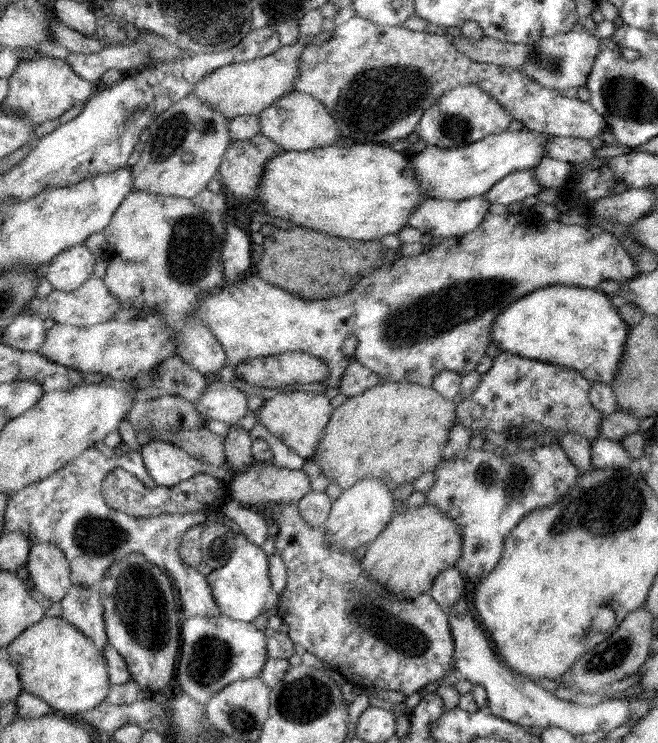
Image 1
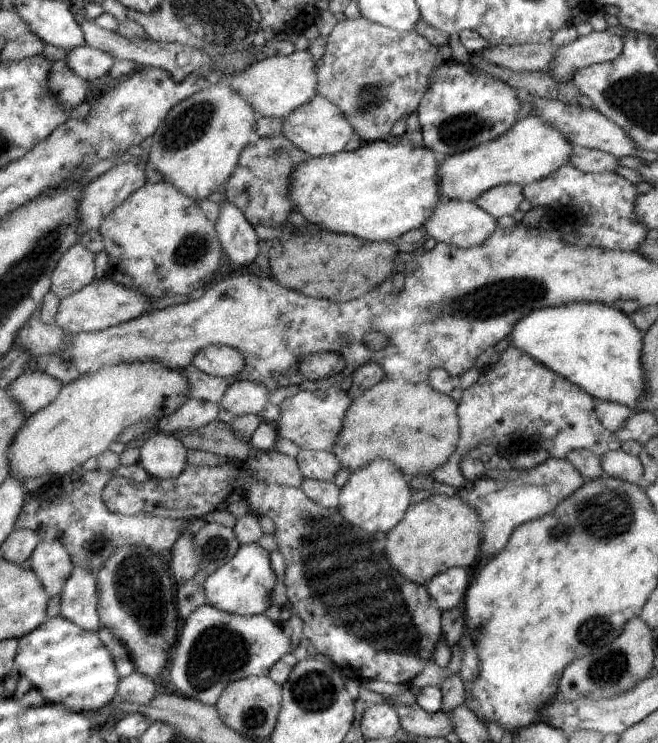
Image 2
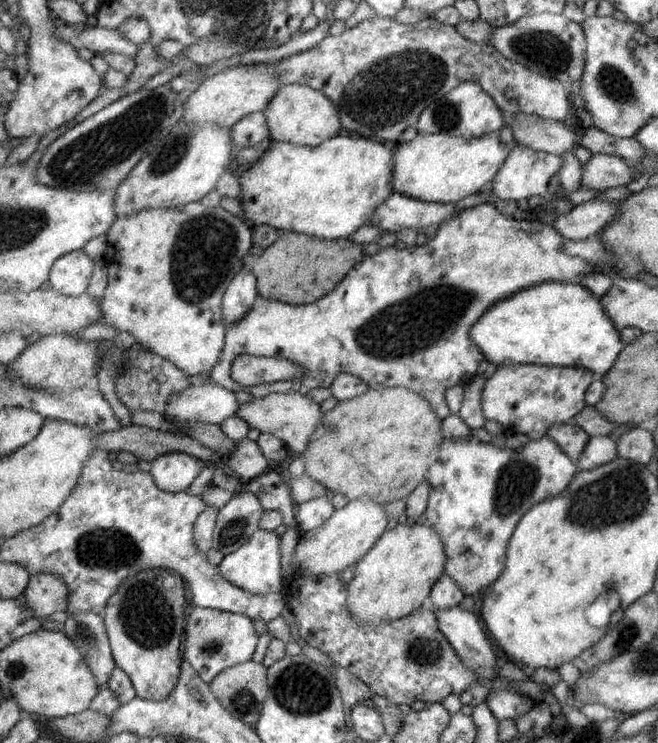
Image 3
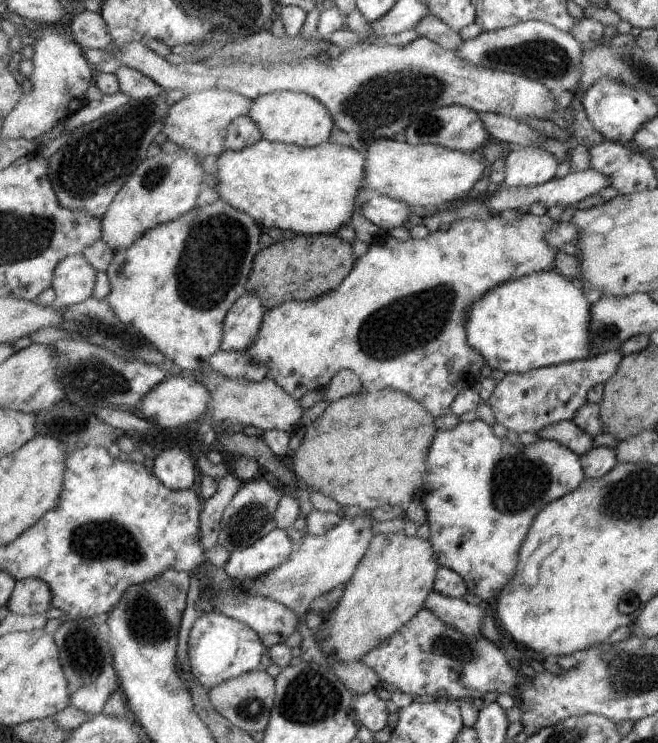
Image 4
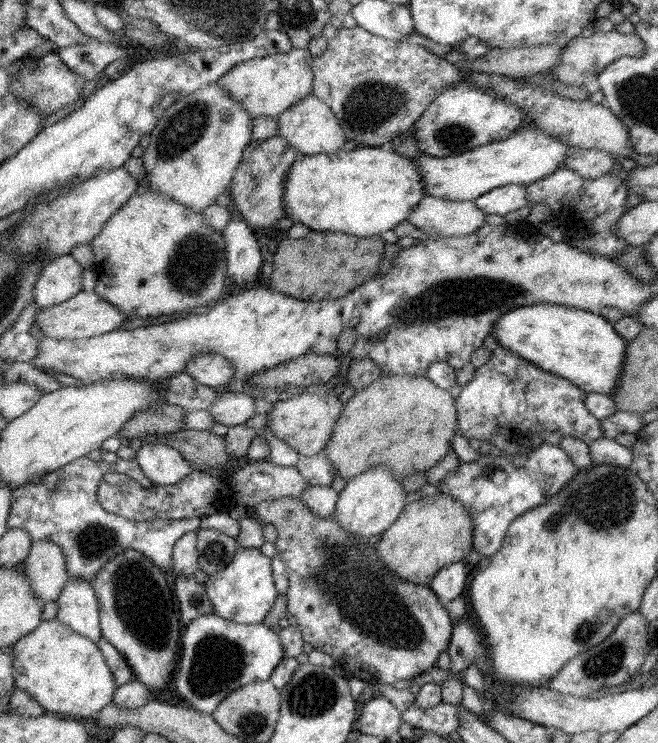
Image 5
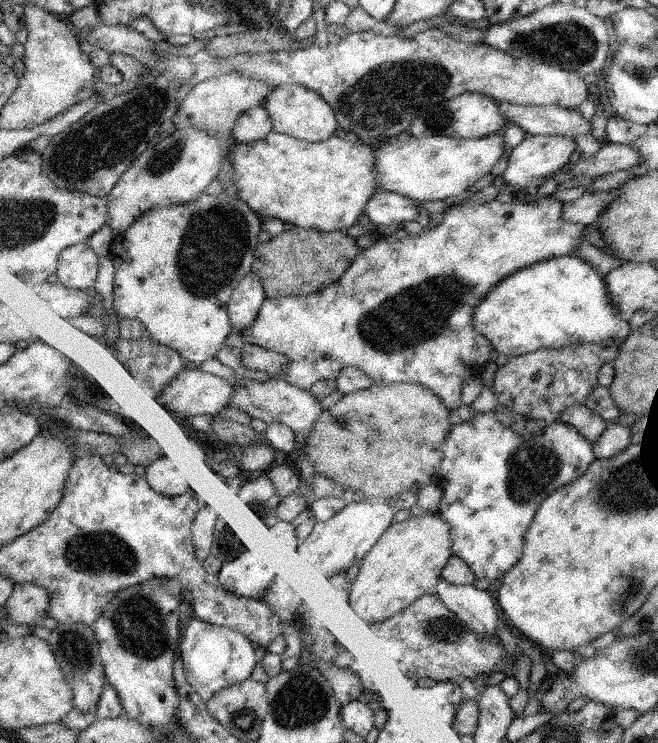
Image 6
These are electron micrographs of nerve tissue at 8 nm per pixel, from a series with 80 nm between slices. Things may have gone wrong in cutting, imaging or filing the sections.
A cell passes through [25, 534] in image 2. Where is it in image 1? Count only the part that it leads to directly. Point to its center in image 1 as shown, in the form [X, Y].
[14, 550]

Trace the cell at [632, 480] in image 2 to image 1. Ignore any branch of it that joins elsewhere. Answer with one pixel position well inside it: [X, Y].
[605, 454]

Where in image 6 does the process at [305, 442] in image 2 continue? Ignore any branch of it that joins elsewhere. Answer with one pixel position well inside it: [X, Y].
[276, 401]

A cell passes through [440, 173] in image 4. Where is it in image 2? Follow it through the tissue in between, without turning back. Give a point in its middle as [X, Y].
[532, 150]

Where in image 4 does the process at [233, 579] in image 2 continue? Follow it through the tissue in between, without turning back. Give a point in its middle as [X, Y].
[249, 564]

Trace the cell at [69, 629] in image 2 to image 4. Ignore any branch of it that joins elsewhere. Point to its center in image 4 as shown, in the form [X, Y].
[20, 677]

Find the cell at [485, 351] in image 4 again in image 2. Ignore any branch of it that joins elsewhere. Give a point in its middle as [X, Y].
[593, 345]

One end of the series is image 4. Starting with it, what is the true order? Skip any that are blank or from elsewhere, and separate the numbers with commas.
4, 6, 3, 1, 5, 2

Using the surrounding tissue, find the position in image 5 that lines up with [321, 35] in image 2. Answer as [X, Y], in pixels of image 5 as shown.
[321, 39]

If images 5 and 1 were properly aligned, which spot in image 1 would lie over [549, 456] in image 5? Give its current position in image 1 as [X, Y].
[552, 461]

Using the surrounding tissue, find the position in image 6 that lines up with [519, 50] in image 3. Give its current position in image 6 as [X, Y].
[533, 47]

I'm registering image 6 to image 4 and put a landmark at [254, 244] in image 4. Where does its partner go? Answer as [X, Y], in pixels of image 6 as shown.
[256, 237]

